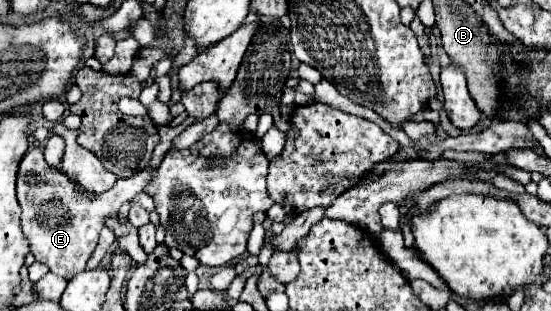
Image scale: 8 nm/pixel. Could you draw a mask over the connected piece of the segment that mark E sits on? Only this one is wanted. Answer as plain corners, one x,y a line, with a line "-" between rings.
188,117
178,126
156,125
161,142
153,150
153,158
151,158
149,168
145,168
145,172
143,170
137,172
133,178
117,180
117,184
109,192
99,194
97,198
83,198
81,194
77,194
75,184
69,182
69,178
65,174
53,170
45,162
43,150
31,148
23,156
21,166
19,166
17,200
23,208
21,226
23,226
25,236
31,242
31,254
35,256
35,260
49,266
49,270
53,274
63,276
63,278
71,278
77,272
85,270
85,264
97,246
97,238
99,238
99,232
103,228
105,218
111,212
117,212
125,202
131,202
149,184
149,170
153,170
153,166
157,166
157,162
165,156
165,150
169,150
173,138
179,136
187,126
193,123

